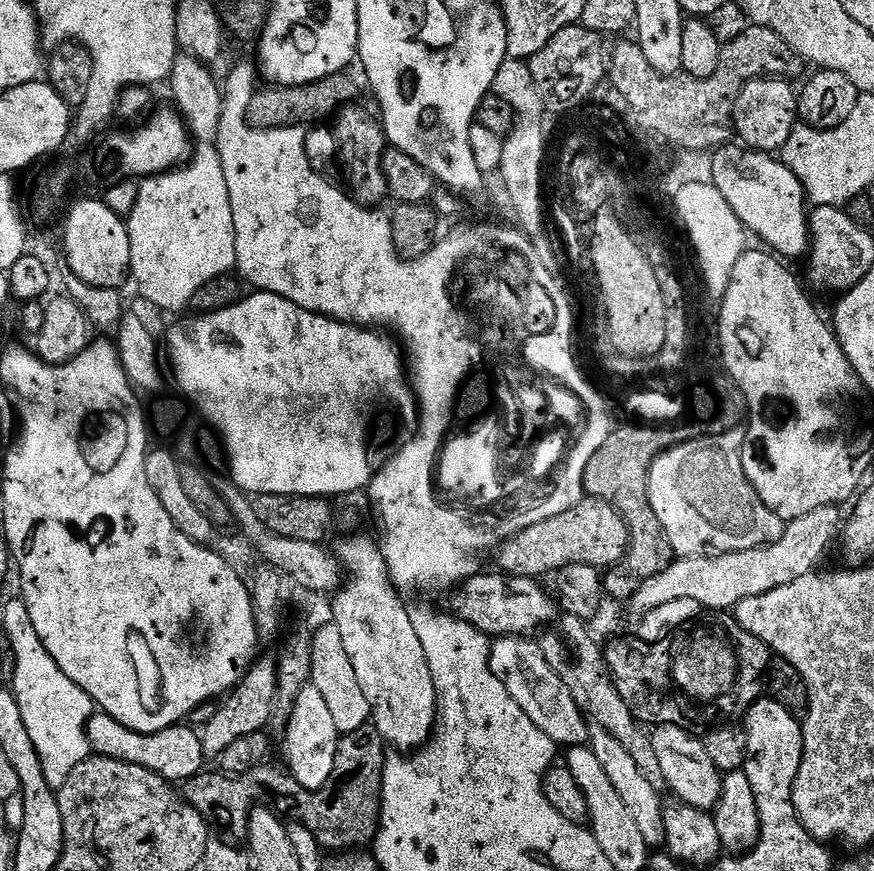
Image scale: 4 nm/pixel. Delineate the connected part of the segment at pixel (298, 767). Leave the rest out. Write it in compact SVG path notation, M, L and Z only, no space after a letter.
M311 686L304 688L302 694L298 694L287 720L288 733L284 736L284 752L288 755L287 771L296 779L297 784L304 787L305 793L317 792L330 782L336 747L340 744L342 734L334 726L334 717L326 707L322 693Z

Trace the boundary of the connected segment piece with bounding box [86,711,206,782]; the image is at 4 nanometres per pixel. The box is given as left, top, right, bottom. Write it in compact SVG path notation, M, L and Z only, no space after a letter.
M97 711L88 719L86 731L88 747L95 755L114 758L118 762L130 762L134 766L146 766L146 770L154 770L154 774L169 782L189 780L206 768L200 732L195 727L173 726L157 732L135 732L106 713Z

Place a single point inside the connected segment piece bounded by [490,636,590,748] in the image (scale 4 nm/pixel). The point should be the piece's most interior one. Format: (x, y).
(518, 662)

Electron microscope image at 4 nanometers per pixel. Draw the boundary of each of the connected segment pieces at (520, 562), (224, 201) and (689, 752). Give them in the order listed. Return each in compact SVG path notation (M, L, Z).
M585 498L570 510L536 522L512 539L504 540L498 549L499 571L510 576L544 578L547 572L555 574L572 563L584 563L599 570L607 570L626 554L628 527L613 504Z
M198 142L187 164L170 172L145 177L139 185L138 200L126 220L131 248L131 279L135 280L139 295L155 302L165 312L187 309L195 291L203 283L231 273L236 265L233 211L230 210L221 156L215 143Z
M661 724L651 729L650 735L654 754L658 754L658 766L662 766L664 783L670 789L675 799L683 804L705 810L715 809L722 794L724 785L722 774L714 766L710 754L706 754L706 746L698 735L691 736L687 727L678 724Z

